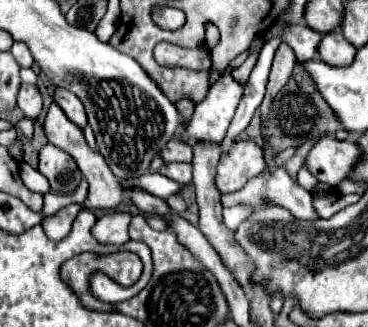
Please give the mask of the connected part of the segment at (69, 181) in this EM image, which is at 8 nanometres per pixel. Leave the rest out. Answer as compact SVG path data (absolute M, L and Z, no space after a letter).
M46 144L40 150L38 170L48 178L50 190L58 194L72 194L80 184L80 168L74 158L52 144Z

